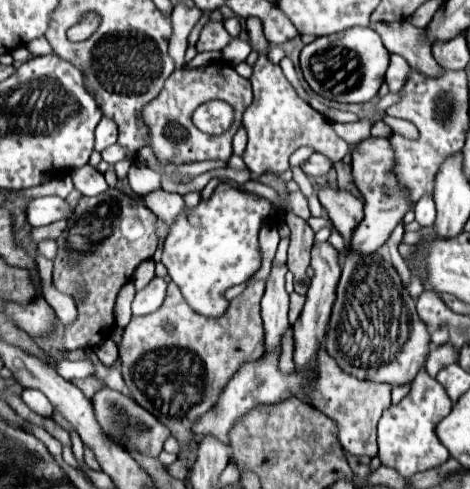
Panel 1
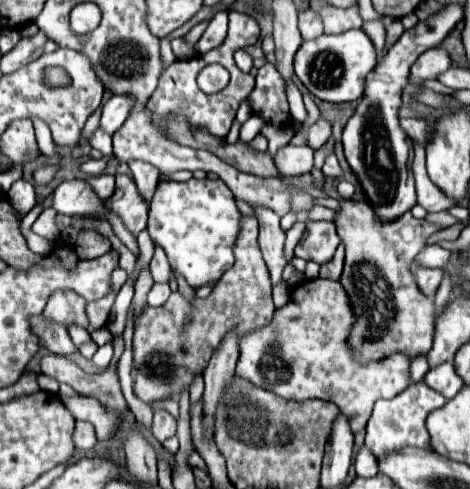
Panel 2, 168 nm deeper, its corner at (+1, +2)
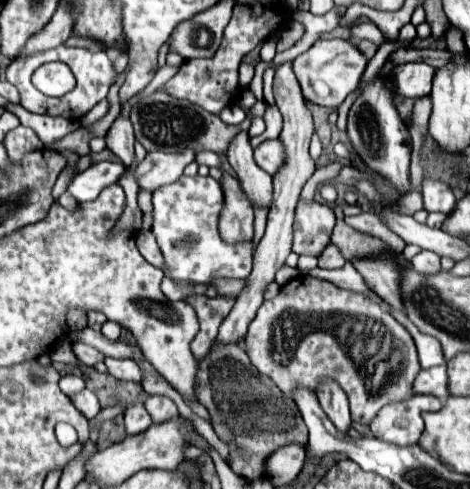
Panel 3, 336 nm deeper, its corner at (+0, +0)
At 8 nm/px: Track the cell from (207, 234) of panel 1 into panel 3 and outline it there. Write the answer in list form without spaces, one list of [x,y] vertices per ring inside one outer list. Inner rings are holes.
[[[182,177],[176,183],[160,187],[154,197],[152,233],[166,259],[166,275],[172,279],[188,279],[208,283],[216,277],[248,277],[253,266],[253,243],[230,247],[220,239],[218,215],[222,211],[222,185],[212,177]]]

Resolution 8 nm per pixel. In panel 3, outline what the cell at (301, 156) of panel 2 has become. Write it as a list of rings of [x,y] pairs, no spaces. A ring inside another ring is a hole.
[[[264,141],[260,147],[254,149],[254,159],[256,163],[270,175],[276,175],[280,167],[286,163],[286,151],[282,141]]]

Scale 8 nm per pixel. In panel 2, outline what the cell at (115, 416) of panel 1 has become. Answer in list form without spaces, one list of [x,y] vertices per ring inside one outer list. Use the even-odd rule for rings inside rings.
[[[157,409],[153,415],[153,435],[159,443],[175,435],[175,417],[163,409]]]

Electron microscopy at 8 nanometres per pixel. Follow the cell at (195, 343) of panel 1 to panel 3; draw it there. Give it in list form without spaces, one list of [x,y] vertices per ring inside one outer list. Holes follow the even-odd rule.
[[[230,175],[222,177],[224,187],[224,209],[220,215],[220,237],[226,243],[248,243],[254,237],[254,211],[250,203],[246,203],[246,195],[242,195],[238,181]]]

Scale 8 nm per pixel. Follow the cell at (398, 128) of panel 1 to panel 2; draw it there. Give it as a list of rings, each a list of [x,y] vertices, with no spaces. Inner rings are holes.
[[[416,141],[413,142],[415,159],[413,159],[413,175],[415,183],[417,183],[417,203],[421,207],[425,207],[429,213],[433,211],[447,211],[449,207],[453,207],[453,201],[449,201],[449,197],[445,197],[445,193],[441,193],[441,189],[437,189],[437,185],[433,185],[433,181],[429,179],[427,171],[425,171],[425,149]]]

